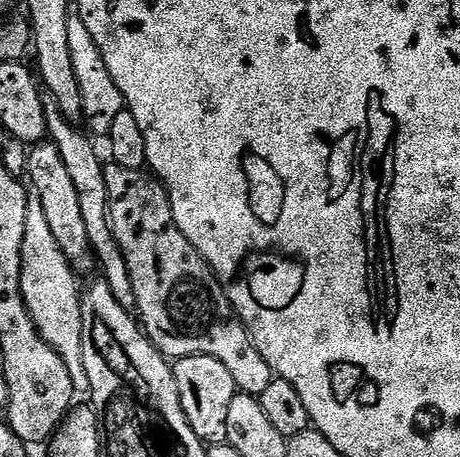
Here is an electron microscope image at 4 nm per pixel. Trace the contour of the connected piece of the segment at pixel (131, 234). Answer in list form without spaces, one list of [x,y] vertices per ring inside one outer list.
[[[114,163],[104,164],[103,174],[107,188],[107,220],[111,222],[111,234],[129,267],[129,279],[133,283],[135,296],[133,309],[147,338],[168,359],[189,355],[209,355],[217,359],[217,363],[223,364],[229,370],[229,375],[233,375],[238,392],[259,398],[261,391],[265,391],[273,379],[269,363],[265,363],[265,359],[261,359],[261,351],[253,347],[246,327],[239,322],[235,308],[223,293],[213,270],[177,227],[166,189],[150,172],[126,169]]]

